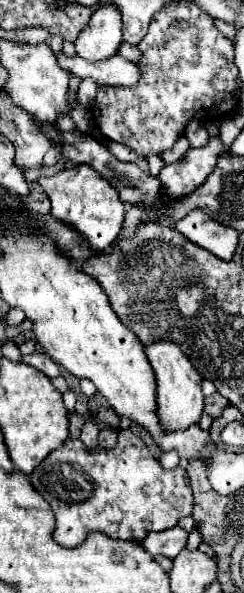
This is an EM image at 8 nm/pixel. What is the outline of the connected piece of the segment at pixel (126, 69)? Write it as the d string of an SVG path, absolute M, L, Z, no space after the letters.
M64 54L58 56L58 64L78 78L94 78L98 86L126 86L136 88L140 80L138 64L126 60L120 54L108 58L108 62L84 62L82 58L66 58Z

